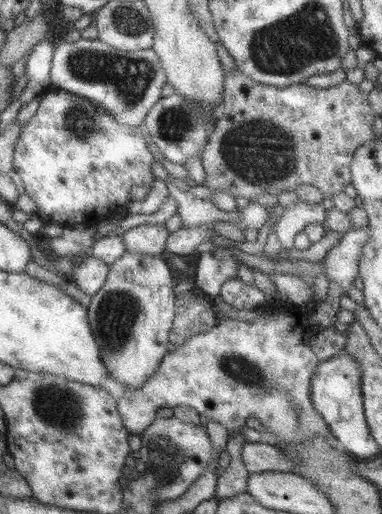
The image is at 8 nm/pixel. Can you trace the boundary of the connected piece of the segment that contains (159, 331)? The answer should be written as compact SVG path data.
M124 252L109 266L104 284L85 307L105 371L126 390L142 387L167 352L168 333L176 313L175 285L167 263L158 256L131 257Z

